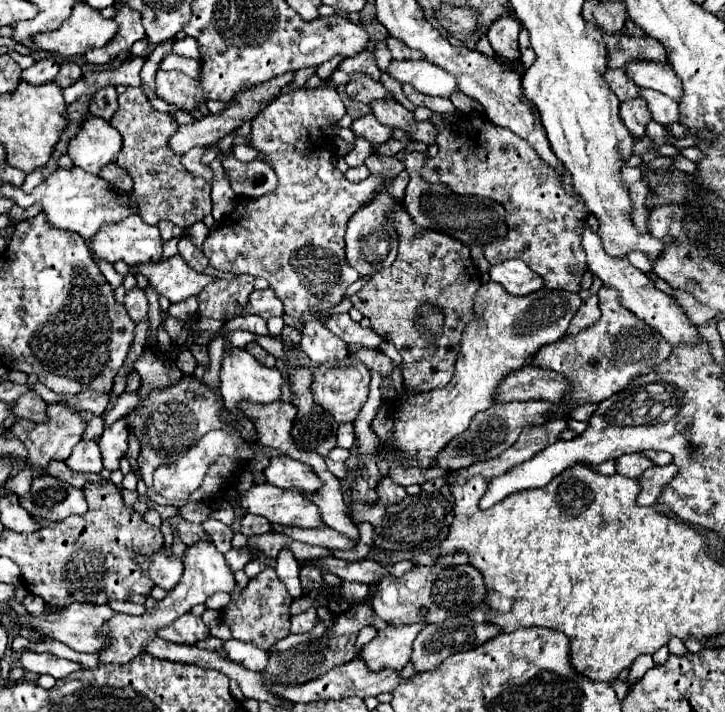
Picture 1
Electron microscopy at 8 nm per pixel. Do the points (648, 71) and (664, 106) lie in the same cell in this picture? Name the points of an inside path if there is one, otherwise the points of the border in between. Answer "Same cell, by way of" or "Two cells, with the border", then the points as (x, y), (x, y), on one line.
Two cells, with the border (639, 89), (649, 88), (652, 90), (657, 90), (658, 92), (666, 94), (666, 96), (671, 96), (674, 100), (678, 101)

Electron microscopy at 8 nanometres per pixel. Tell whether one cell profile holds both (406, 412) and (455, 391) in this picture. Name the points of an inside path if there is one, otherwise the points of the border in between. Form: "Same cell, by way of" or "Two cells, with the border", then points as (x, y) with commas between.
Same cell, by way of (407, 414)

